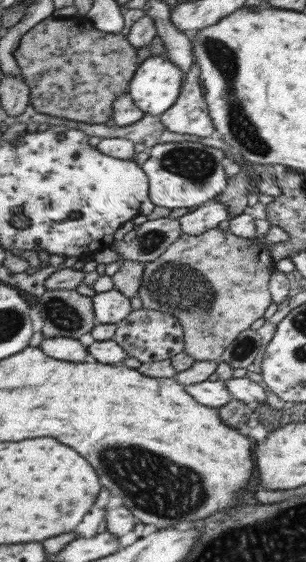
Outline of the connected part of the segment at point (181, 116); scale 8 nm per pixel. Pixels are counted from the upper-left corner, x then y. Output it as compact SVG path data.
M194 63L185 76L181 95L174 106L160 116L170 132L209 138L217 130L202 86L201 66Z

